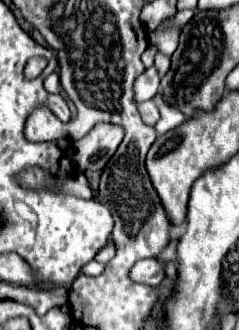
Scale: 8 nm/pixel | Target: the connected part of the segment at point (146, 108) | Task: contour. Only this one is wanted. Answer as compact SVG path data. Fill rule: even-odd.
M153 101L141 103L141 105L139 105L139 113L141 113L141 117L143 117L143 121L145 121L147 125L155 125L155 123L159 121L159 111L157 111L157 107L153 105Z

